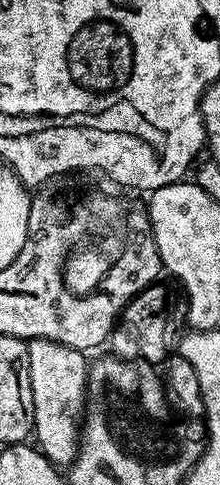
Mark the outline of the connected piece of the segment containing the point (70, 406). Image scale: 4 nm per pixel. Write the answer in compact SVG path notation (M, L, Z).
M30 339L29 383L33 387L34 440L40 453L56 467L70 466L79 454L81 440L81 410L87 392L89 361L84 350L65 347L49 339Z

